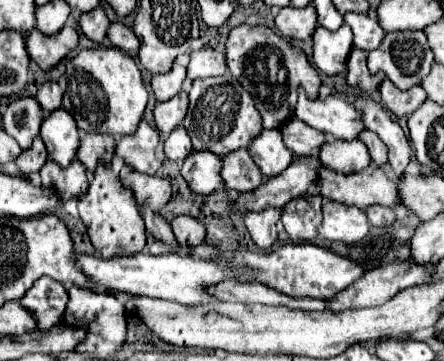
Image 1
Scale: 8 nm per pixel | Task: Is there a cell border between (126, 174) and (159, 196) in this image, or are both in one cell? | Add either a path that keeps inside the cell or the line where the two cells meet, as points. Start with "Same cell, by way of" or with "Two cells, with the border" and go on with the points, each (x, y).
Same cell, by way of (140, 188)

